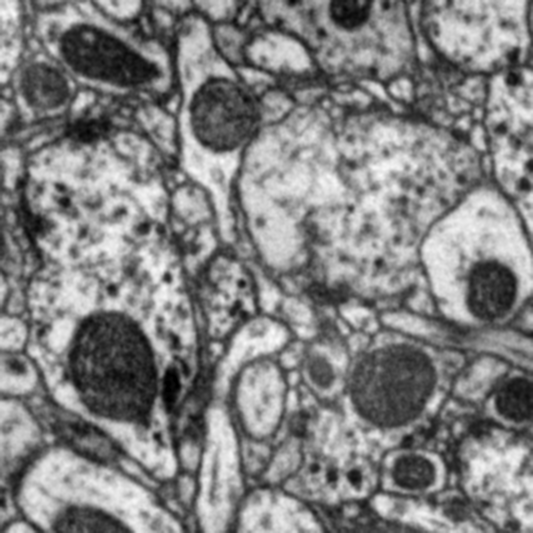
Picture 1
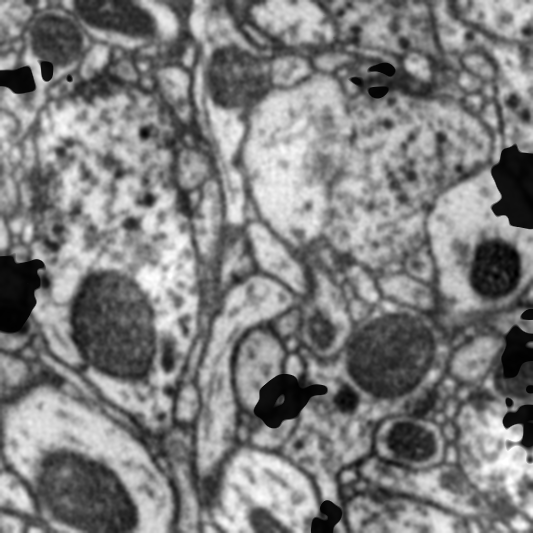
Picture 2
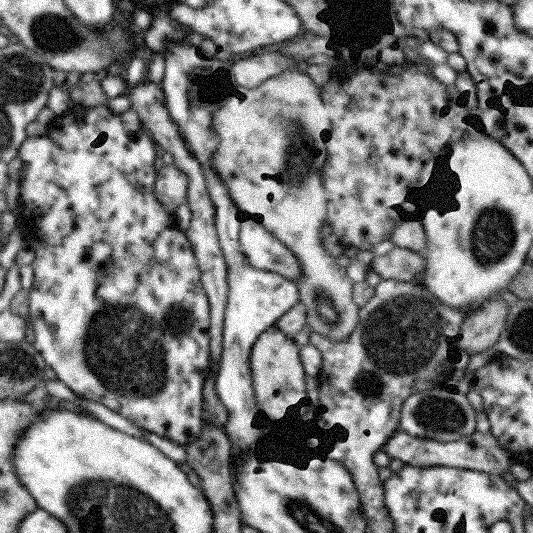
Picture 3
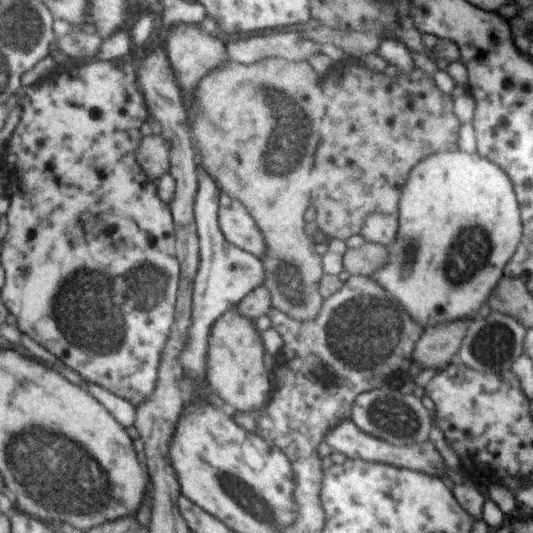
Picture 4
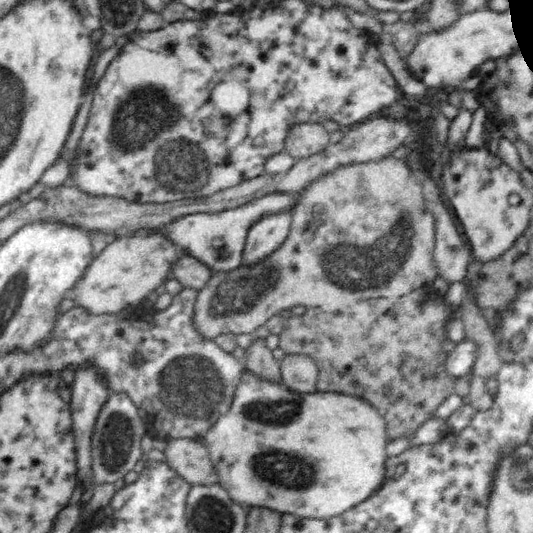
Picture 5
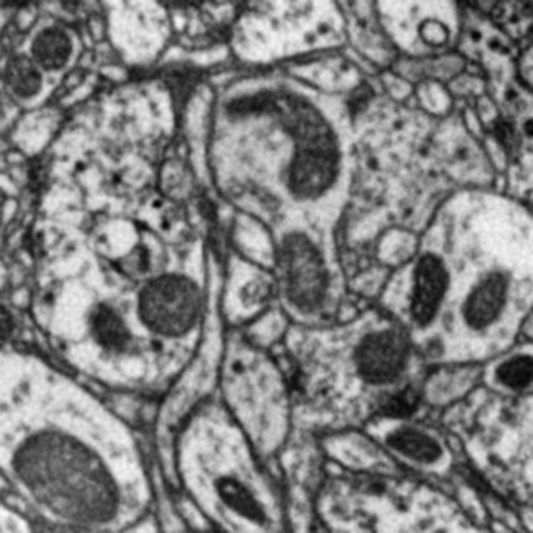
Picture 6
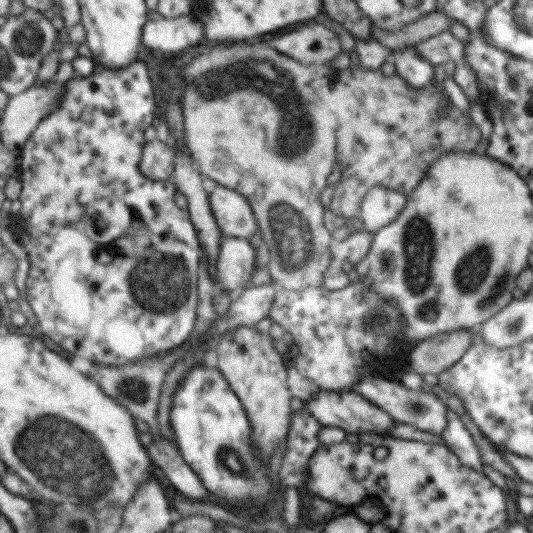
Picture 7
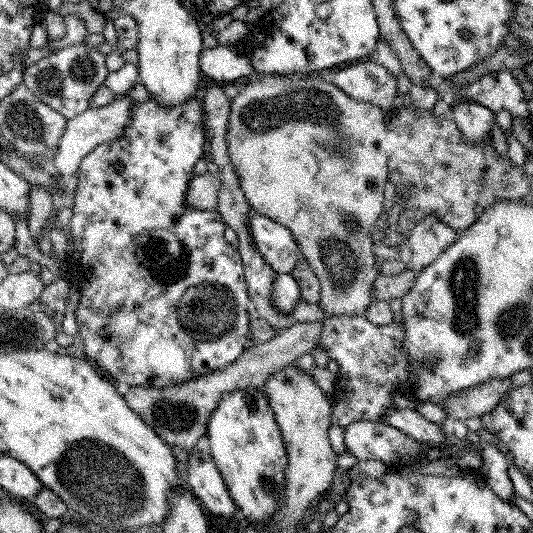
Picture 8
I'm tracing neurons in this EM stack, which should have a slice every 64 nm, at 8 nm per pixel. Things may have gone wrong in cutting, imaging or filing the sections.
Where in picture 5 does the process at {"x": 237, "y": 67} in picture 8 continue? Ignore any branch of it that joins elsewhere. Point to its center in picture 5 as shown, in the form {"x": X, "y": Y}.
{"x": 390, "y": 57}

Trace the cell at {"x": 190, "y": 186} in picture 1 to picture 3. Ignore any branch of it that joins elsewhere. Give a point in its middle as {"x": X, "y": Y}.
{"x": 171, "y": 189}

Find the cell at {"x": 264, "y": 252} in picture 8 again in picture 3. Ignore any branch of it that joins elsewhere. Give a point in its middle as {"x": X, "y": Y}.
{"x": 264, "y": 251}

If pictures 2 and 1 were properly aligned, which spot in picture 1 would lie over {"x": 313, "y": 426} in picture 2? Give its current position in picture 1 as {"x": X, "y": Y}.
{"x": 316, "y": 460}

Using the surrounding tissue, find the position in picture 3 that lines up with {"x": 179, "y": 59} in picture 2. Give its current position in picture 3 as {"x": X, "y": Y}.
{"x": 145, "y": 77}

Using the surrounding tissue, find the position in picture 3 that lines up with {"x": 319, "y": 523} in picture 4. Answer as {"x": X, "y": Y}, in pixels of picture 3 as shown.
{"x": 382, "y": 531}

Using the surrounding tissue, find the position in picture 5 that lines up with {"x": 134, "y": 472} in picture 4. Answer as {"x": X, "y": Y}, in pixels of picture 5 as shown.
{"x": 0, "y": 202}

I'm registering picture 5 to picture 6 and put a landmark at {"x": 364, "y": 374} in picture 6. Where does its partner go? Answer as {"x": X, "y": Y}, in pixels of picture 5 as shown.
{"x": 169, "y": 373}

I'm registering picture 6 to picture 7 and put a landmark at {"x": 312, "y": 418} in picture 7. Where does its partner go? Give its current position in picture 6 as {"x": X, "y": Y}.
{"x": 311, "y": 449}

